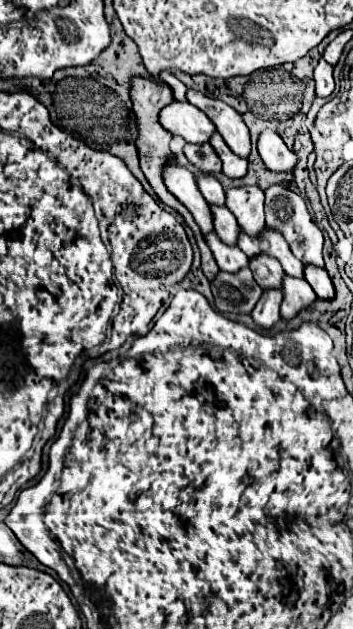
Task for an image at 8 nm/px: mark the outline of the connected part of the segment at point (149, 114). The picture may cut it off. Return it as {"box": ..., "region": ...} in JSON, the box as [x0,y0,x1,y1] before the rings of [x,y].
{"box":[130,75,220,281],"region":[[[136,75],[136,77],[132,77],[132,81],[130,81],[130,99],[132,99],[132,113],[134,113],[134,117],[136,117],[134,121],[136,121],[136,127],[138,127],[136,149],[138,149],[138,157],[140,157],[140,169],[142,169],[142,173],[144,173],[144,177],[148,179],[150,187],[154,189],[154,193],[158,195],[158,199],[160,199],[162,203],[170,205],[172,209],[176,209],[176,211],[184,217],[186,225],[194,231],[196,243],[198,243],[200,253],[202,253],[202,271],[204,271],[204,275],[212,281],[212,279],[216,277],[216,273],[220,271],[218,265],[216,265],[216,261],[214,261],[214,255],[212,255],[210,247],[206,245],[204,235],[202,235],[202,231],[198,229],[194,217],[190,217],[190,213],[186,213],[184,205],[182,205],[178,199],[174,199],[174,195],[172,195],[170,191],[164,189],[166,185],[164,185],[164,181],[162,181],[162,165],[164,165],[164,161],[168,159],[168,155],[172,153],[172,151],[170,151],[170,139],[172,139],[172,135],[160,127],[160,123],[158,123],[158,113],[160,113],[160,109],[162,109],[164,105],[168,105],[170,101],[174,101],[172,89],[170,89],[168,85],[158,85],[154,79],[146,79],[146,77]]]}

